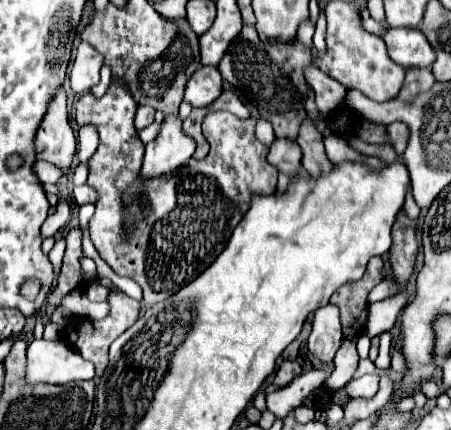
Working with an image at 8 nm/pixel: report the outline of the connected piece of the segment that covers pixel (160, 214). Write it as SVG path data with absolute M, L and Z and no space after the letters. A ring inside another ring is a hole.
M111 83L107 93L97 99L91 93L85 93L75 105L75 121L77 125L95 125L99 131L99 147L95 155L87 161L89 179L99 199L95 203L95 215L89 221L89 235L99 251L101 259L121 277L129 277L137 281L143 289L143 301L155 305L175 291L197 279L225 249L233 229L243 219L249 209L251 195L271 195L277 185L277 169L267 163L267 145L263 145L255 137L255 119L239 119L229 111L215 111L205 117L205 139L211 145L211 151L205 159L191 159L183 167L173 173L145 179L141 175L143 163L143 143L133 125L133 117L137 111L137 103L131 93L119 85ZM125 215L133 219L133 231L127 231Z

